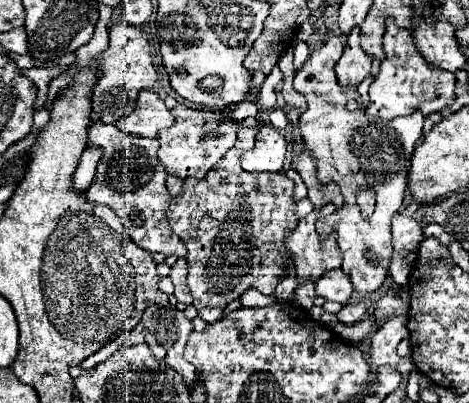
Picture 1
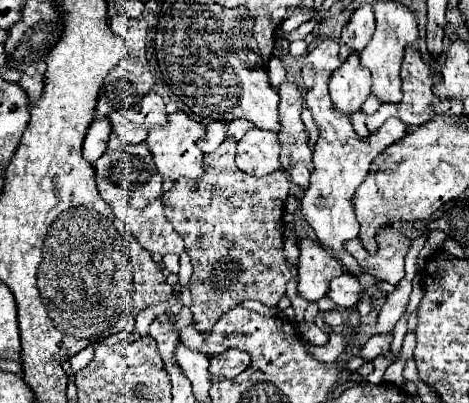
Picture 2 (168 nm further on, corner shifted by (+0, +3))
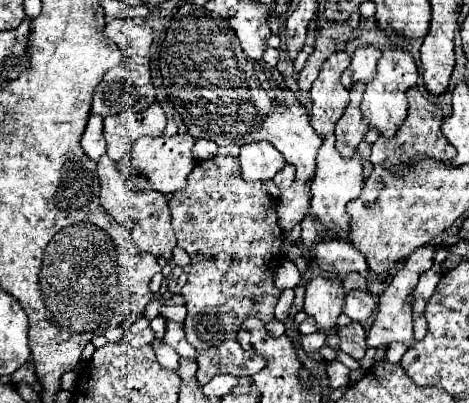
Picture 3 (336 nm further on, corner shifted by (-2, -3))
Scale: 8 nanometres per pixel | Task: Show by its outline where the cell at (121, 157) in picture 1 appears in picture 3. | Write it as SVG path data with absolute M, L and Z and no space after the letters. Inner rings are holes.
M102 155L98 159L98 177L100 177L100 203L106 207L106 211L122 223L134 237L134 243L154 257L172 257L172 249L176 247L176 235L172 229L172 213L168 207L168 201L162 193L156 193L148 179L142 175L124 177L118 169L118 163L112 161L108 155Z

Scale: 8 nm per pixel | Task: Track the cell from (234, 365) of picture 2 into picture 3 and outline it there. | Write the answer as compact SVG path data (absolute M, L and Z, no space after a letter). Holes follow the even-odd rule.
M236 157L198 161L188 179L188 187L172 195L170 209L178 247L190 255L192 265L180 293L188 307L186 339L198 353L198 383L204 385L220 373L254 375L266 363L260 355L240 347L236 331L248 317L270 323L282 293L274 287L274 271L282 259L282 231L276 223L274 203L264 183L248 183L240 177Z

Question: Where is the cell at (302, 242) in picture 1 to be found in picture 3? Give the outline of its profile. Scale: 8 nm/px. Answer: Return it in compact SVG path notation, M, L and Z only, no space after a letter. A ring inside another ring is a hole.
M316 277L306 287L304 297L304 311L306 315L314 317L316 327L320 333L326 333L326 345L332 349L338 349L338 315L344 309L344 289L342 281L328 279L328 277Z

